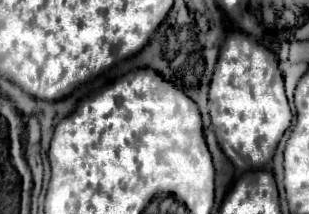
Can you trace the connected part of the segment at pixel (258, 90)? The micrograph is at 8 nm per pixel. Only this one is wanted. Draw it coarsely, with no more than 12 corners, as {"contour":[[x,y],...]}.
{"contour":[[228,33],[210,83],[220,149],[266,165],[290,107],[276,55]]}

